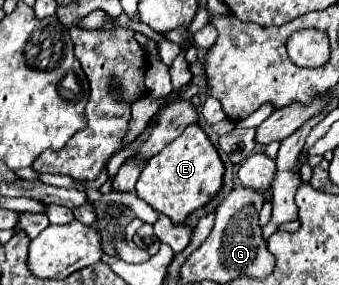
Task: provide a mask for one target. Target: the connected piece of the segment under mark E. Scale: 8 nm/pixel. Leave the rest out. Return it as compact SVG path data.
M194 123L184 129L184 133L168 143L158 155L154 155L138 177L136 193L158 213L168 215L176 225L184 223L186 217L210 203L224 185L224 163L218 149L212 145L204 129Z

